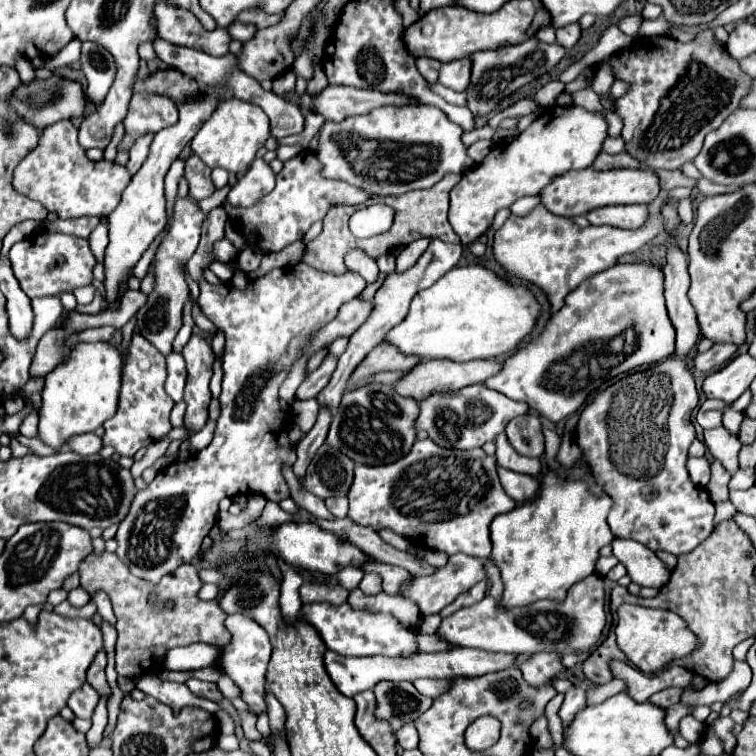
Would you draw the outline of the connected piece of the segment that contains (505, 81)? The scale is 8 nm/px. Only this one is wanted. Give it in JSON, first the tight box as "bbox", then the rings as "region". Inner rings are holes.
{"bbox":[467,39,565,115],"region":[[[527,39],[519,45],[499,47],[491,51],[473,53],[473,69],[471,69],[471,83],[467,87],[467,107],[473,115],[487,115],[491,113],[497,103],[523,87],[525,83],[537,79],[543,73],[549,73],[565,55],[565,49],[559,43],[541,43],[537,39]]]}

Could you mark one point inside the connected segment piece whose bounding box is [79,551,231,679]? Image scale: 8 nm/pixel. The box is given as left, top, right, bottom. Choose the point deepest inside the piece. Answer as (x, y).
(146, 632)

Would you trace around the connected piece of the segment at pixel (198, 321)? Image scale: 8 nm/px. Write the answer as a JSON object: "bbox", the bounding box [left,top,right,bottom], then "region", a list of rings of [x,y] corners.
{"bbox":[193,303,217,337],"region":[[[197,303],[193,305],[193,319],[195,319],[195,325],[197,325],[201,331],[205,331],[205,333],[209,333],[211,337],[215,337],[217,329],[213,329],[213,323],[199,311],[199,305],[197,305]]]}

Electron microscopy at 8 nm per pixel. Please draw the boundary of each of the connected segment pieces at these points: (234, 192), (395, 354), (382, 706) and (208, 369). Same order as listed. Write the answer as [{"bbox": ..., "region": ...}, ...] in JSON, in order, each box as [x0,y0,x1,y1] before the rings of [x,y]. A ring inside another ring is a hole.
[{"bbox":[227,159,275,207],"region":[[[255,159],[251,169],[231,187],[227,199],[235,207],[249,207],[257,203],[263,195],[267,195],[275,187],[275,173],[271,171],[269,163],[263,159]]]},{"bbox":[349,343,419,385],"region":[[[381,343],[357,365],[353,375],[349,377],[349,383],[359,385],[367,377],[381,373],[381,371],[401,371],[401,373],[405,373],[411,367],[415,367],[417,363],[419,363],[417,357],[401,355],[395,347],[389,347],[389,343]]]},{"bbox":[373,681,431,733],"region":[[[381,681],[373,691],[377,697],[375,719],[387,721],[393,733],[405,723],[415,723],[431,707],[431,699],[421,695],[413,683]]]},{"bbox":[183,337,215,433],"region":[[[191,337],[189,343],[183,347],[183,357],[187,363],[187,373],[189,373],[185,395],[183,395],[183,401],[187,403],[185,427],[191,433],[197,433],[207,423],[207,407],[211,401],[209,379],[213,375],[215,355],[207,339]]]}]

